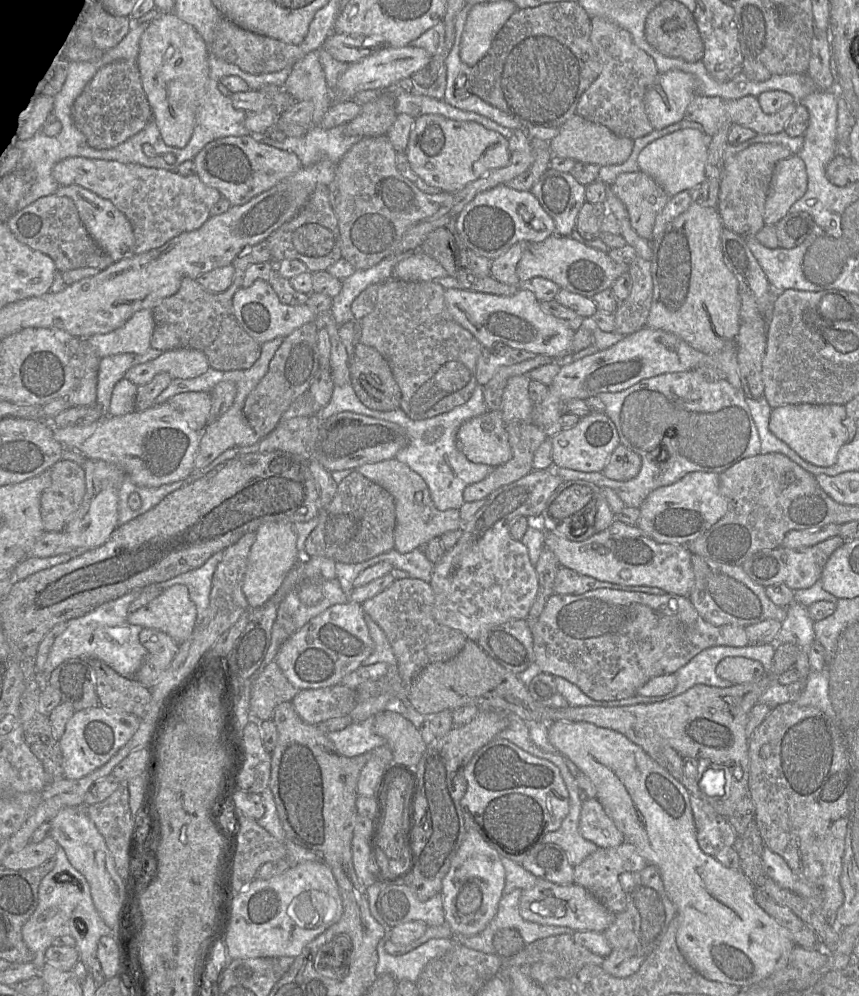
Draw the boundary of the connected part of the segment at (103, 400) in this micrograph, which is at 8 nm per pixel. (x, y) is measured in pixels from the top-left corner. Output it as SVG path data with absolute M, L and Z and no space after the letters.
M150 347L144 354L120 353L101 358L97 373L95 404L107 415L115 384L124 377L125 372L148 360L161 355L162 351Z

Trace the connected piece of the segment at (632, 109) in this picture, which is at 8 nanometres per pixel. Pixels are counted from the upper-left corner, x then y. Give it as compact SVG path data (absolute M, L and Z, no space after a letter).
M603 17L591 18L591 42L601 61L601 71L581 95L576 114L607 127L619 137L626 137L633 141L651 133L654 128L645 110L645 93L659 73L654 60L633 42L631 34L626 29Z

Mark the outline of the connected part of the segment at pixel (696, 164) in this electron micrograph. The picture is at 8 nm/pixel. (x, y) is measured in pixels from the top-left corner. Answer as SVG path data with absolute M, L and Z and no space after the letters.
M687 128L672 132L649 143L639 153L639 170L652 177L665 192L673 197L687 189L698 188L706 179L705 164L708 138L703 131Z

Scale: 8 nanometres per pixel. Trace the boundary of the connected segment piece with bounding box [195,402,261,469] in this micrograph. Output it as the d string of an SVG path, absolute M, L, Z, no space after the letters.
M234 402L225 413L202 430L195 469L206 467L228 449L252 446L261 440L249 424L242 408Z

